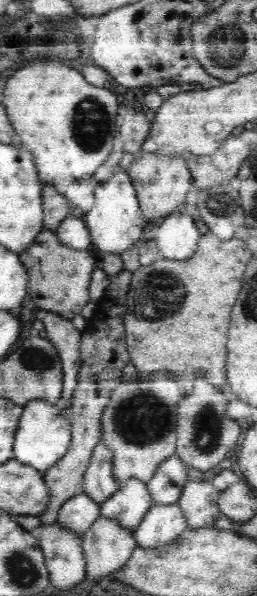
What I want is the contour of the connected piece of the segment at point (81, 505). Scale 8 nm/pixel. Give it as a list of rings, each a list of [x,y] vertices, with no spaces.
[[[82,492],[64,503],[64,506],[60,508],[57,522],[62,528],[78,532],[82,537],[100,515],[101,505],[97,505],[94,499]]]

